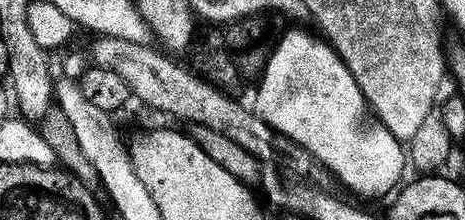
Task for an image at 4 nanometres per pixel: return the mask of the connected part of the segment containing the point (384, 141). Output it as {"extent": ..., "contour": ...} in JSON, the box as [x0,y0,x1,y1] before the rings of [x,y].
{"extent":[255,32,407,197],"contour":[[[289,32],[277,45],[272,45],[265,62],[265,69],[259,76],[261,85],[257,88],[255,111],[278,134],[289,136],[299,146],[307,149],[324,168],[328,168],[336,179],[338,176],[355,195],[388,197],[402,183],[401,171],[407,168],[406,149],[402,141],[392,136],[384,125],[374,122],[369,116],[370,121],[365,117],[367,103],[351,70],[332,46],[324,39],[314,36],[309,32]]]}

